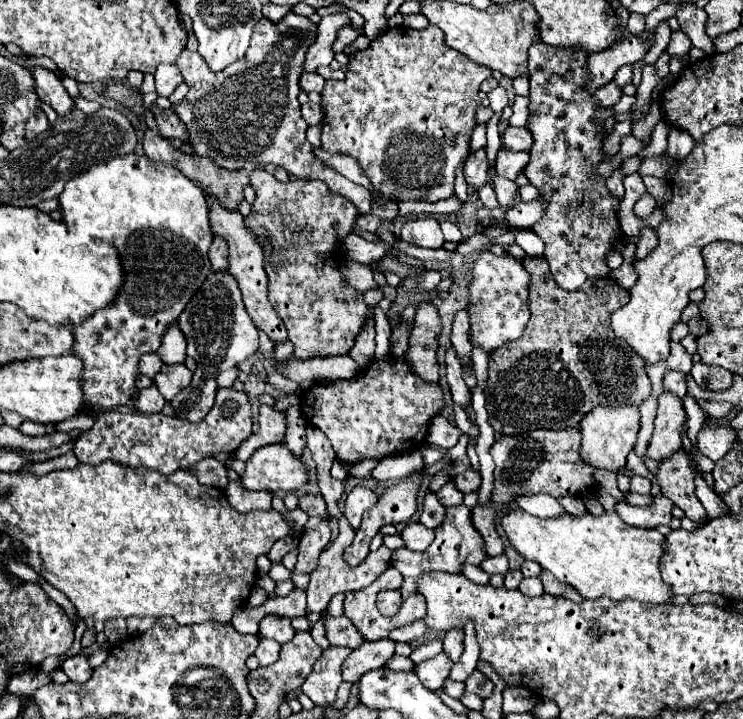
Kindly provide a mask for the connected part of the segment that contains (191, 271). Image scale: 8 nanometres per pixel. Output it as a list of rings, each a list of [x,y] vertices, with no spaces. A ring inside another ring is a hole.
[[[136,154],[112,158],[72,178],[58,200],[60,208],[64,210],[62,220],[68,222],[70,232],[84,232],[92,238],[114,242],[116,248],[120,248],[124,270],[128,272],[120,300],[112,304],[108,312],[96,312],[96,316],[92,316],[84,328],[72,328],[76,336],[72,350],[84,360],[84,394],[88,400],[86,412],[100,412],[100,408],[126,404],[132,398],[136,390],[134,380],[138,374],[140,356],[154,352],[160,346],[160,336],[164,334],[166,324],[180,316],[196,288],[200,288],[212,270],[208,260],[208,248],[214,240],[210,208],[206,204],[204,192],[178,168],[152,162],[146,156]]]

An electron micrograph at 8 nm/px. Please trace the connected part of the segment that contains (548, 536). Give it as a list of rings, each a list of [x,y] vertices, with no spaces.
[[[600,492],[596,498],[606,508],[604,516],[564,514],[560,518],[536,518],[514,508],[502,516],[502,526],[520,556],[538,562],[560,582],[576,588],[586,600],[608,596],[614,602],[632,598],[650,606],[668,604],[674,592],[670,584],[660,578],[664,536],[658,530],[642,530],[622,522],[612,510],[616,500],[610,494]]]

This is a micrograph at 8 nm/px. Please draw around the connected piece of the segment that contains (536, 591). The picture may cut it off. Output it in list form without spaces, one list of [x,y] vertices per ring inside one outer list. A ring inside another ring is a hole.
[[[524,578],[524,580],[520,582],[518,590],[520,590],[524,596],[540,596],[540,594],[544,594],[544,588],[542,588],[540,578]]]

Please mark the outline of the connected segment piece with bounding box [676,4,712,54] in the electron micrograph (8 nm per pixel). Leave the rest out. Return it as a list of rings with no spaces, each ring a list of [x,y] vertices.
[[[684,4],[684,6],[678,10],[676,18],[678,18],[678,22],[680,22],[682,32],[690,38],[690,42],[692,42],[696,48],[704,50],[706,54],[710,54],[710,52],[712,52],[712,40],[710,40],[710,36],[706,34],[706,20],[708,20],[706,12],[704,12],[702,8],[698,8],[696,4]]]

